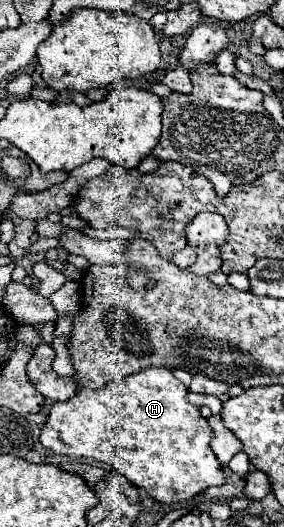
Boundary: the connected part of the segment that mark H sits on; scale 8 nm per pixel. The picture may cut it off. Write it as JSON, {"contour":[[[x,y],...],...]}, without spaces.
{"contour":[[[150,367],[150,369],[144,369],[136,375],[130,375],[130,377],[124,377],[120,381],[112,381],[108,385],[104,385],[102,389],[78,389],[76,395],[70,399],[70,401],[58,401],[58,403],[52,403],[52,409],[50,409],[50,415],[48,415],[48,421],[44,423],[42,427],[42,435],[40,435],[40,443],[54,451],[54,453],[60,453],[60,455],[70,455],[70,457],[88,457],[88,459],[96,459],[96,461],[102,461],[102,463],[110,463],[114,469],[118,469],[122,475],[128,477],[130,483],[142,487],[152,499],[160,501],[160,503],[184,503],[188,499],[192,499],[194,495],[202,493],[204,489],[212,487],[212,485],[222,485],[224,483],[224,475],[222,475],[222,469],[218,465],[218,459],[214,455],[214,451],[210,449],[210,439],[212,439],[212,429],[208,425],[208,421],[200,415],[200,409],[196,405],[192,405],[188,399],[186,399],[186,393],[188,389],[182,385],[182,381],[178,381],[170,369],[166,367]]]}

